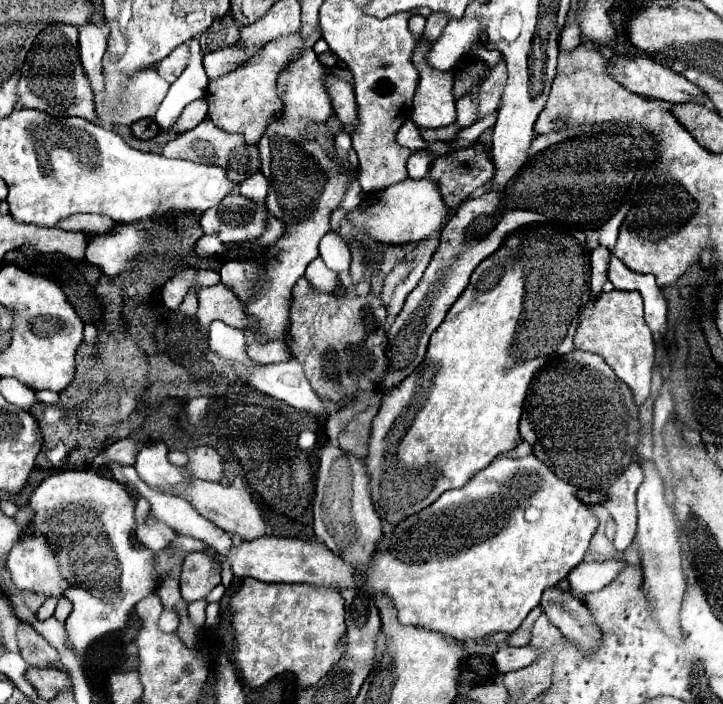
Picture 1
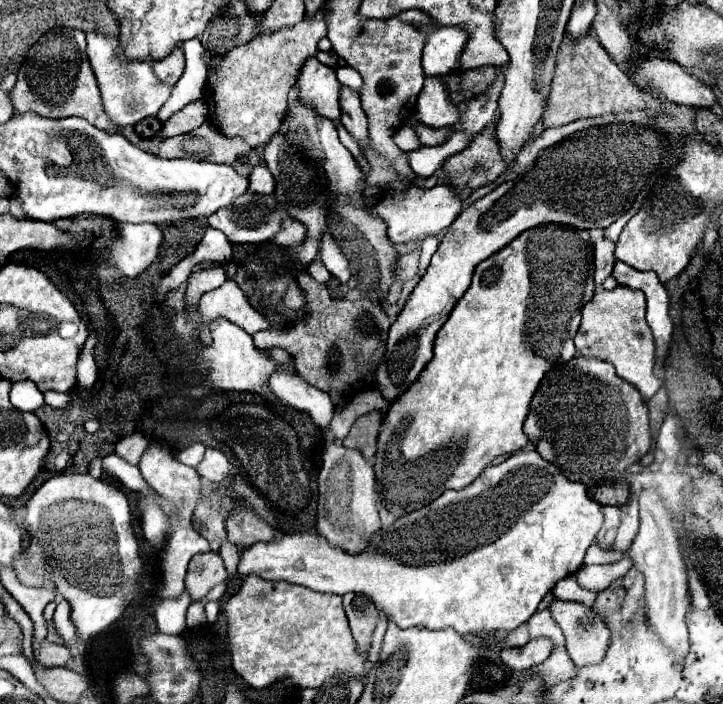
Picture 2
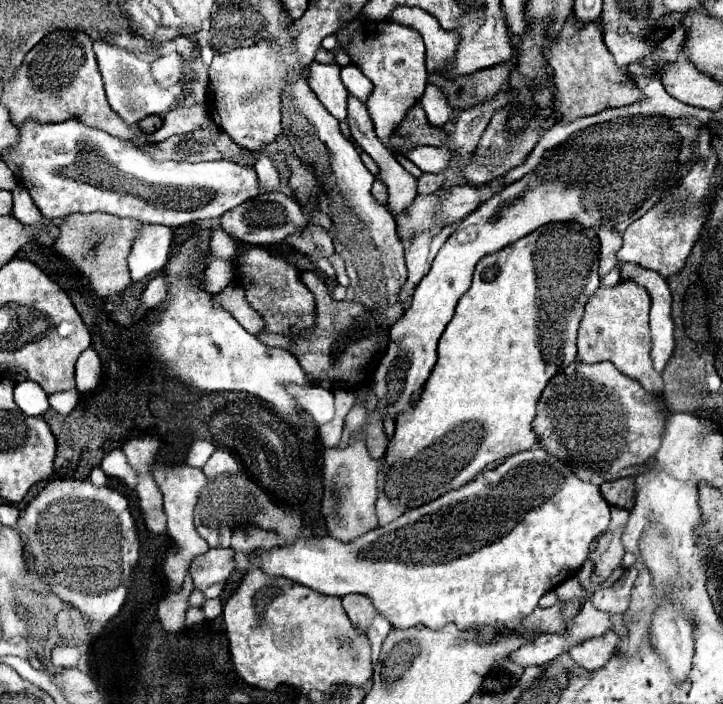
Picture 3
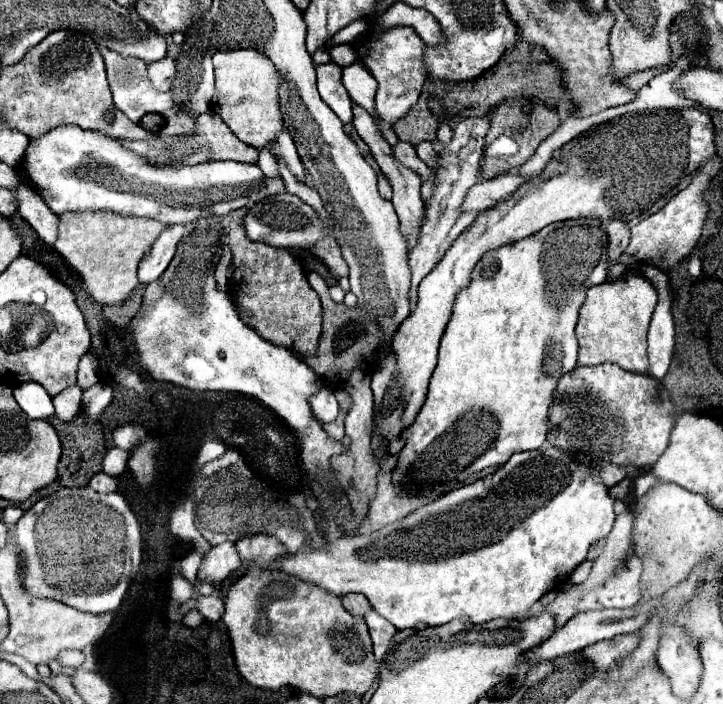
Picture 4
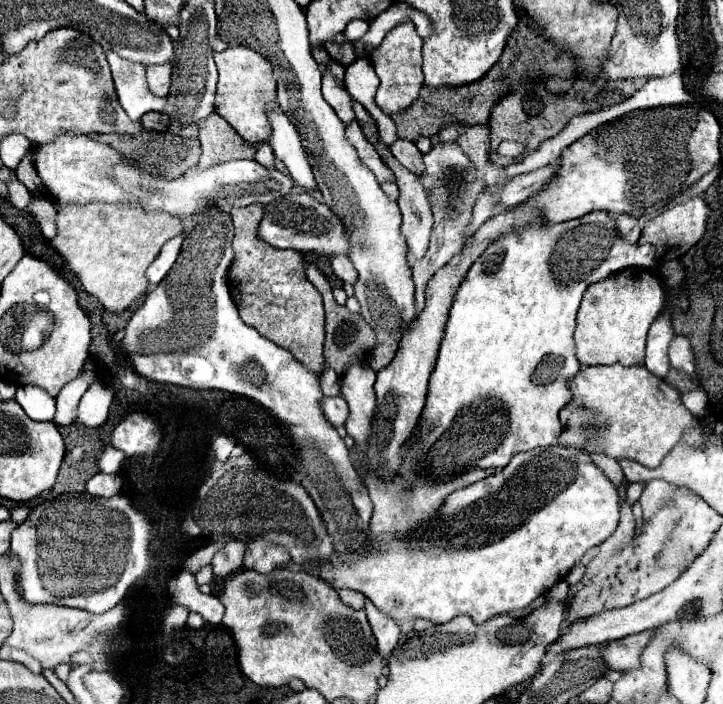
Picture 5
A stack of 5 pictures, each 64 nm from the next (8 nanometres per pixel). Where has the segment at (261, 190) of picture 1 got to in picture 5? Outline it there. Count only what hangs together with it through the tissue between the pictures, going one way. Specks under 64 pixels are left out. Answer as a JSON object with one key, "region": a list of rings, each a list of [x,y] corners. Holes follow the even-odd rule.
{"region":[[[260,142],[256,146],[256,154],[254,154],[254,160],[266,168],[274,168],[274,162],[276,162],[276,156],[272,154],[272,148],[268,142]]]}

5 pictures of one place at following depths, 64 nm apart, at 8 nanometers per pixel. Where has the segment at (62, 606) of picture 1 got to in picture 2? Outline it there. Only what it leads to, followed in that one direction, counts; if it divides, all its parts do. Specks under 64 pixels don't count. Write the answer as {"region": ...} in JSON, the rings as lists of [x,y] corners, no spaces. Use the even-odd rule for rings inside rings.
{"region":[[[58,600],[58,608],[54,612],[54,624],[56,624],[58,634],[66,640],[66,644],[70,648],[74,648],[76,632],[74,632],[74,624],[70,620],[70,604],[66,600]]]}

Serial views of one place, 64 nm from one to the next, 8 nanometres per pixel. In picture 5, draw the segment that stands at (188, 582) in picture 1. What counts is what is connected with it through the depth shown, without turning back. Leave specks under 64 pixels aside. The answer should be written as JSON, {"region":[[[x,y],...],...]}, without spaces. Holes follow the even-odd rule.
{"region":[[[240,540],[228,542],[228,544],[212,558],[214,576],[226,578],[228,574],[240,570],[240,568],[242,568],[242,560],[244,560],[244,552],[246,552],[246,544],[244,544],[244,542],[240,542]]]}

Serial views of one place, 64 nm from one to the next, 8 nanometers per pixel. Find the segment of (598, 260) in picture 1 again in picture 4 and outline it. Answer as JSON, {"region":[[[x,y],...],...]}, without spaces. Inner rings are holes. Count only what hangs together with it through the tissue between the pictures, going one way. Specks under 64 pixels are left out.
{"region":[[[612,220],[606,232],[610,236],[610,260],[616,260],[630,244],[630,226],[624,220]]]}

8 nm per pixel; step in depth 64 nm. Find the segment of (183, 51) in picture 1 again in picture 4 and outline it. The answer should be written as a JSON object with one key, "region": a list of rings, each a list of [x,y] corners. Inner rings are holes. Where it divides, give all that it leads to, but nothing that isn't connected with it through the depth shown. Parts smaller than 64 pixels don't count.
{"region":[[[164,58],[164,60],[148,64],[148,76],[152,80],[152,86],[160,92],[168,92],[172,88],[174,74],[176,74],[174,58]]]}

